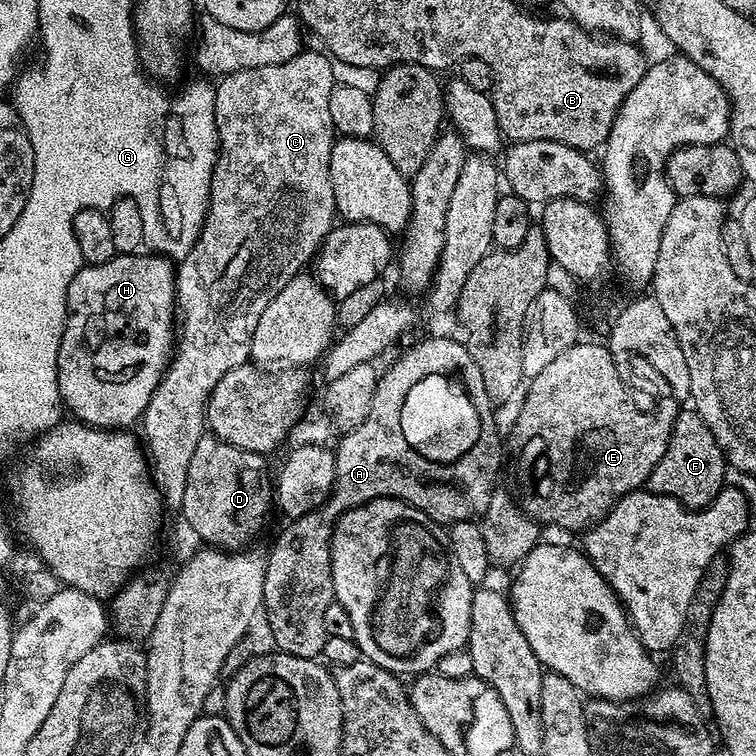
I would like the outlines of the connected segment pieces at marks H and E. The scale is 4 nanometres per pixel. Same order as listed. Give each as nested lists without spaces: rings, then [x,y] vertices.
[[[160,254],[142,255],[116,255],[110,262],[84,264],[70,282],[68,321],[60,339],[56,377],[63,407],[92,428],[131,429],[143,416],[174,351],[174,264]]]
[[[578,342],[574,346],[570,346],[570,350],[562,350],[562,354],[558,354],[558,358],[554,358],[554,362],[550,362],[550,366],[546,366],[546,370],[542,370],[542,374],[531,377],[532,384],[523,393],[524,405],[520,408],[520,413],[516,416],[516,440],[524,447],[524,464],[528,467],[528,489],[524,492],[524,500],[522,499],[522,507],[533,520],[541,525],[557,524],[560,528],[565,528],[568,532],[579,533],[581,530],[587,530],[600,520],[620,498],[627,492],[635,492],[643,489],[648,483],[650,474],[654,470],[654,466],[658,466],[658,462],[662,458],[662,454],[666,454],[666,446],[670,442],[670,434],[674,430],[674,422],[676,415],[682,410],[681,401],[675,396],[662,396],[655,401],[656,409],[653,412],[643,412],[636,403],[637,397],[633,395],[630,389],[624,385],[622,378],[618,374],[618,370],[614,366],[614,358],[612,353],[608,351],[603,343],[600,344],[584,344]]]

